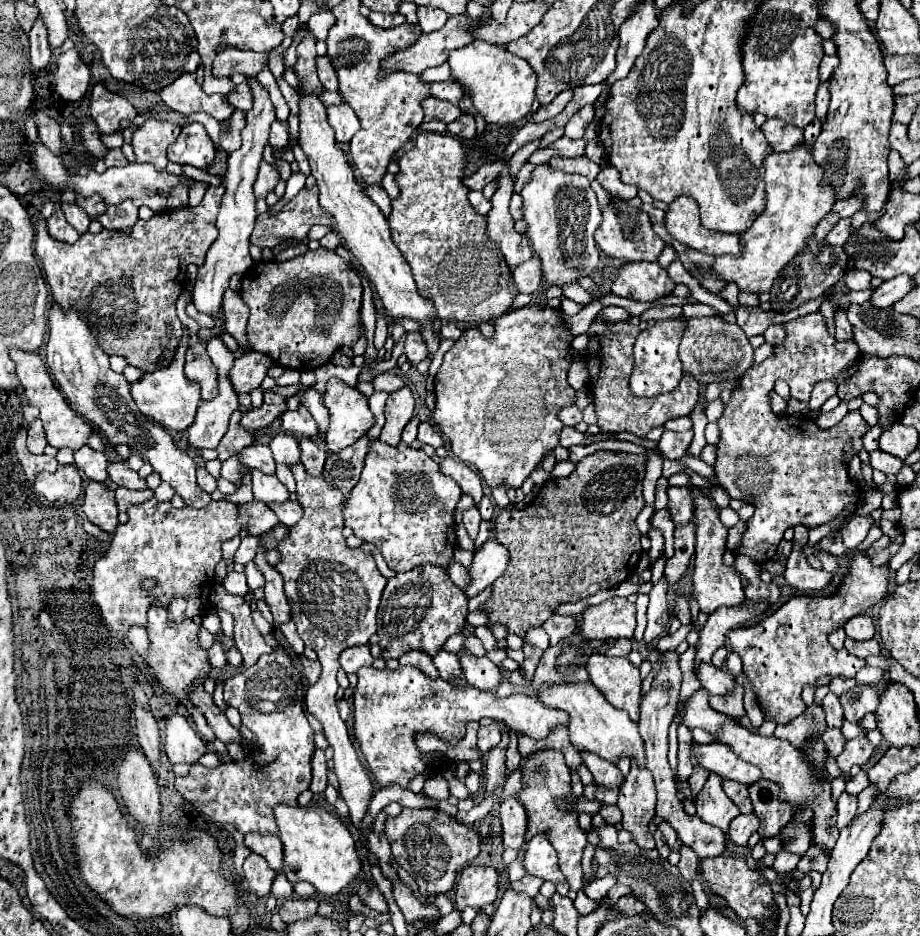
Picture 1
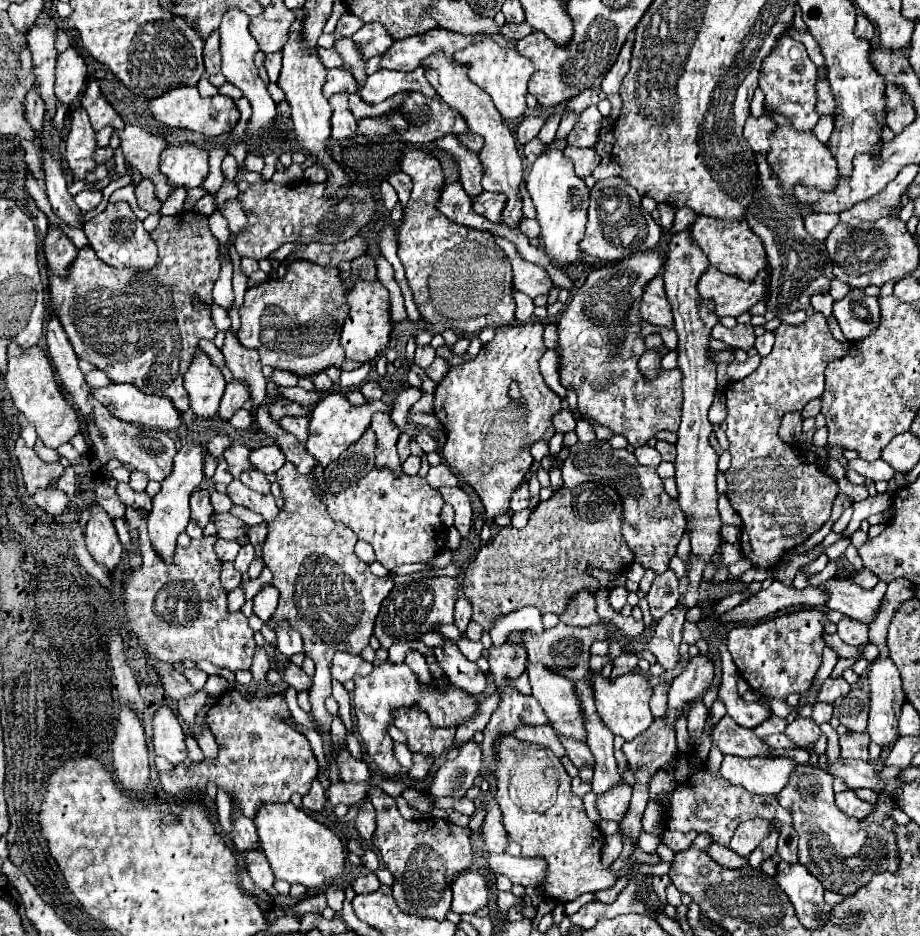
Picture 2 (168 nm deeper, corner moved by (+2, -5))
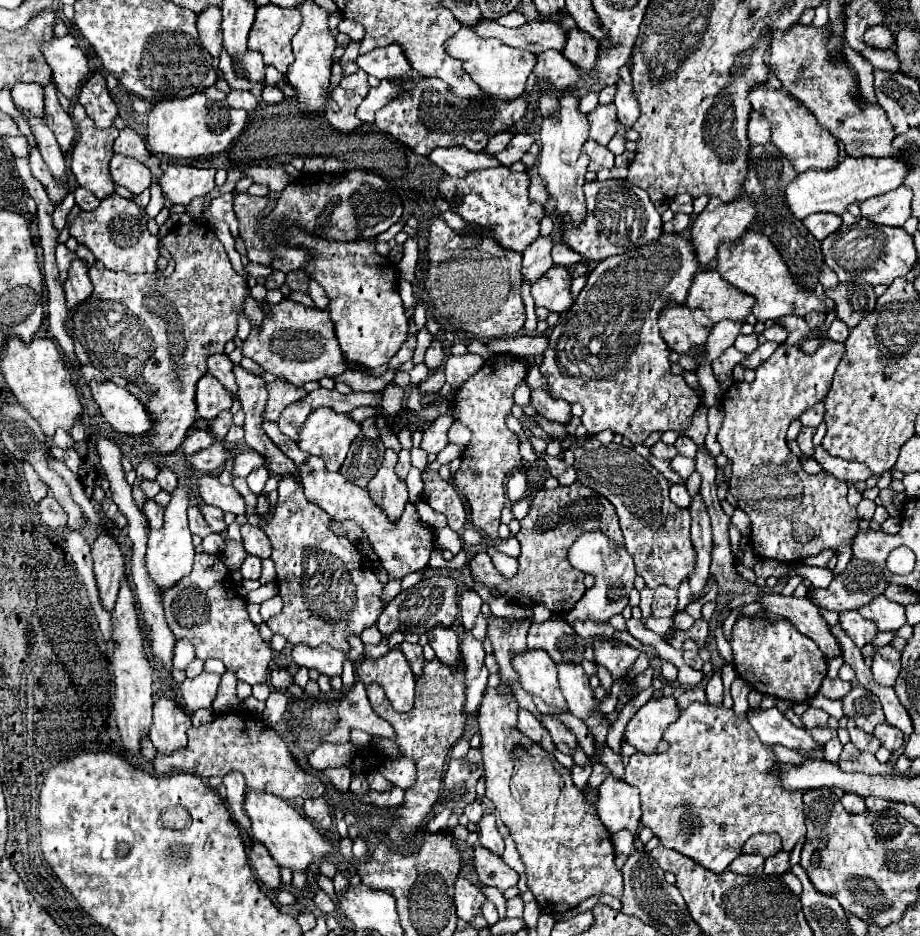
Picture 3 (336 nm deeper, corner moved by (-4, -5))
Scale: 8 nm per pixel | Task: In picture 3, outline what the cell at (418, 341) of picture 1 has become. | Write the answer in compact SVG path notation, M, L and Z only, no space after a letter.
M433 340L433 344L427 348L427 354L425 354L425 366L429 370L437 370L445 364L445 348L439 340Z

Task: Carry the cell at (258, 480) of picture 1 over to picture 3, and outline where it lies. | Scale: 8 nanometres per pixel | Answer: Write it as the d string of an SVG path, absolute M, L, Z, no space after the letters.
M255 468L255 470L247 476L247 484L249 484L249 488L251 488L255 494L261 494L267 478L269 478L267 468Z

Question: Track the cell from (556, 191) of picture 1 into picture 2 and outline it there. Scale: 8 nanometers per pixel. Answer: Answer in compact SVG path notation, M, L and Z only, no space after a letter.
M553 140L549 150L541 154L527 176L527 192L533 200L537 222L541 226L539 240L543 244L543 252L551 258L551 262L565 268L567 262L577 262L581 258L581 236L585 234L587 224L587 208L589 208L589 188L585 182L575 174L573 162L563 158L563 148L567 146L565 140Z

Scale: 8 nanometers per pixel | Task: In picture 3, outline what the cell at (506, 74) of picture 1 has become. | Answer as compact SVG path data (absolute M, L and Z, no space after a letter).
M461 26L461 30L453 36L453 40L447 40L445 52L451 58L463 62L465 72L483 92L499 96L501 100L513 100L515 96L521 96L525 92L527 76L533 72L537 64L537 56L533 52L511 48L503 44L499 38L481 38L471 26Z

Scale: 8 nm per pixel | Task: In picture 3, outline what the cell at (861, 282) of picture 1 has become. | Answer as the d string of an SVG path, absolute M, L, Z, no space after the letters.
M826 265L821 267L821 274L819 274L819 282L823 284L823 288L833 288L833 286L837 286L839 284L839 280L837 280L837 276L829 270Z

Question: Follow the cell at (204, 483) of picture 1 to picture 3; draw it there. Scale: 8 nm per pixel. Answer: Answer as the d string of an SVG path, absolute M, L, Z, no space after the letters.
M189 506L189 530L191 530L191 534L197 534L197 536L201 536L201 538L213 534L213 530L211 530L209 524L203 520L203 516L201 516L201 512L199 512L197 506Z

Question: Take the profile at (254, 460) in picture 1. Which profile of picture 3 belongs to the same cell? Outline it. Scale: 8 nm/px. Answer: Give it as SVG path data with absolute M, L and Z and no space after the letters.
M215 440L209 448L193 456L187 456L185 462L203 474L211 474L211 472L217 472L225 464L227 458L229 458L229 450L223 446L223 442Z

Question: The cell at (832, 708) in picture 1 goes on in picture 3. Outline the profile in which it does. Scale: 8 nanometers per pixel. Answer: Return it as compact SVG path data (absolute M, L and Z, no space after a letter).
M809 706L805 710L805 714L801 716L801 722L807 730L817 728L817 726L827 726L827 720L829 720L829 714L825 710L819 710L819 708L813 708L813 706Z

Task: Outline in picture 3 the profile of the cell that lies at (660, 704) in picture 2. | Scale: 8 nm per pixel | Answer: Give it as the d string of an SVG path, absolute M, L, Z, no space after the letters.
M694 702L692 705L681 711L680 717L677 722L674 722L665 730L665 740L669 742L669 750L667 752L661 752L661 754L643 754L643 752L637 752L629 758L629 764L625 766L625 782L627 784L633 784L635 788L639 788L639 794L641 794L641 810L643 810L643 816L641 816L641 822L643 826L651 828L653 834L661 840L661 846L669 848L669 850L675 850L691 860L695 860L697 864L701 864L703 868L715 872L715 874L721 874L729 868L729 864L741 854L741 848L743 844L753 836L753 834L759 834L759 832L775 832L783 838L783 848L789 852L793 850L795 842L805 836L805 808L803 808L803 790L787 790L783 788L781 780L775 776L775 770L779 768L779 760L777 756L773 754L773 750L765 744L761 744L759 736L755 736L755 730L747 724L747 716L745 714L735 714L733 710L725 710L721 704L707 704L707 702L699 703Z

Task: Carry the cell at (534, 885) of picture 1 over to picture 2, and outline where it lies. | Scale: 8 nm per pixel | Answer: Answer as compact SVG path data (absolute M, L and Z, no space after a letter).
M499 892L499 898L497 898L499 910L509 910L511 906L521 904L521 902L523 902L523 898L521 896L515 896L513 892Z

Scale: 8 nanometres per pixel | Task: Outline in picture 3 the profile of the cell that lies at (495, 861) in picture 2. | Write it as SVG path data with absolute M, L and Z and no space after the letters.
M475 846L473 848L473 866L475 872L479 876L479 882L483 886L495 886L501 892L515 886L519 876L513 868L509 868L499 856L495 856L493 852L487 852L487 848L483 846Z

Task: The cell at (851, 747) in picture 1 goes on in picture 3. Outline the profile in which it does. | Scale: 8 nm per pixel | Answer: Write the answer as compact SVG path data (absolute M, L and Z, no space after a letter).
M849 718L849 724L847 724L847 730L849 730L849 734L851 734L851 742L859 748L859 750L867 750L867 752L871 752L871 754L875 754L877 750L879 750L879 740L873 736L873 734L867 734L867 732L863 732L851 718Z

